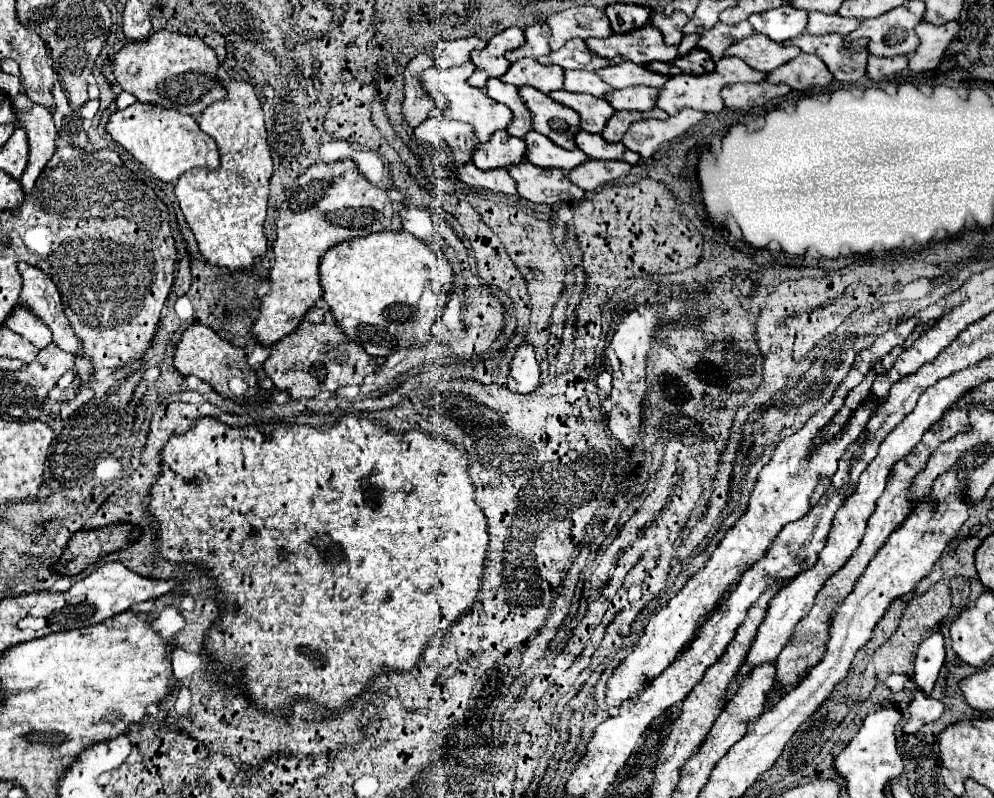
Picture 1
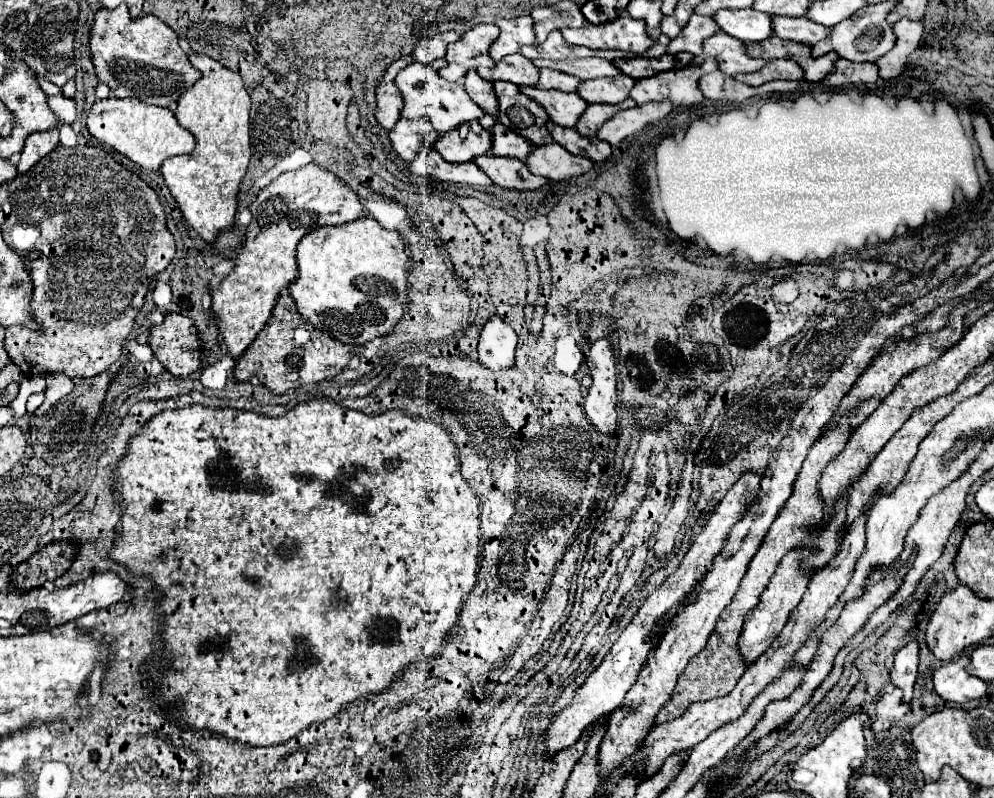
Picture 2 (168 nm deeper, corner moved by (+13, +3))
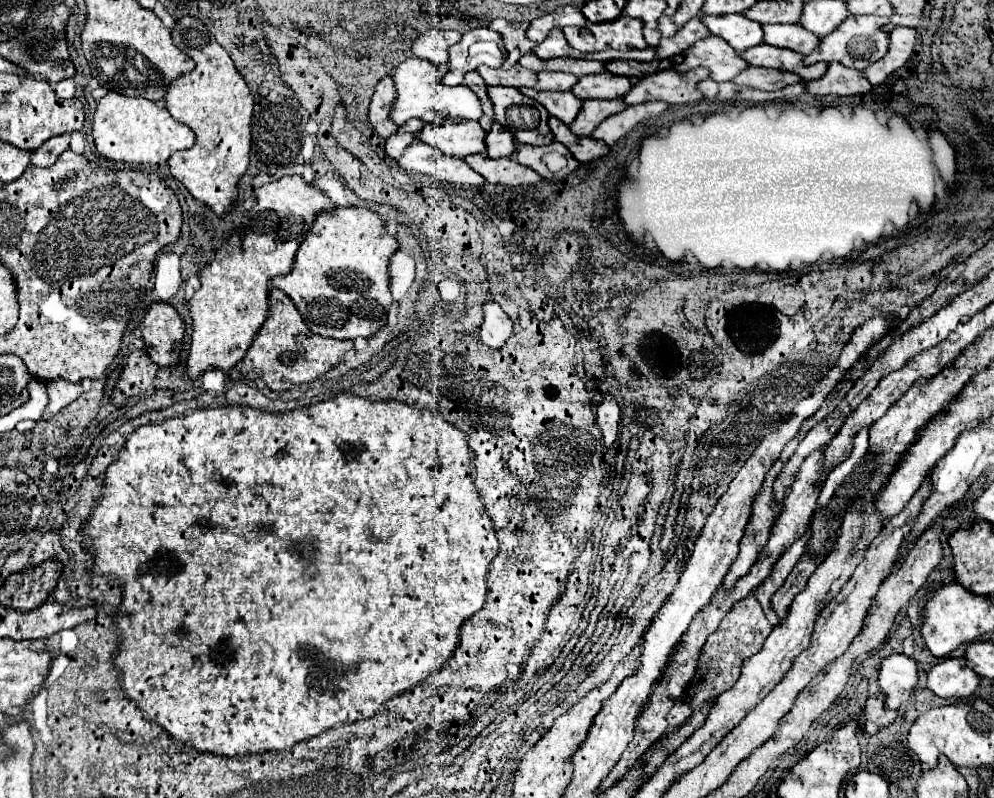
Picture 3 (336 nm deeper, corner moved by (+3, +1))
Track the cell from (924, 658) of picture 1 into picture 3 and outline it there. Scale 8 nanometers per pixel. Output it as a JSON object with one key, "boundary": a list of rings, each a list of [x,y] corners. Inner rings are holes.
{"boundary":[[[890,655],[882,659],[878,687],[884,693],[886,709],[898,709],[916,687],[916,661],[908,655]]]}

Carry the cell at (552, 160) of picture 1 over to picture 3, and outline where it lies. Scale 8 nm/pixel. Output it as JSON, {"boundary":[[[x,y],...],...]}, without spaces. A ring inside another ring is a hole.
{"boundary":[[[494,121],[492,129],[486,133],[486,155],[492,159],[498,157],[510,157],[516,143],[510,131],[506,131],[498,121]]]}

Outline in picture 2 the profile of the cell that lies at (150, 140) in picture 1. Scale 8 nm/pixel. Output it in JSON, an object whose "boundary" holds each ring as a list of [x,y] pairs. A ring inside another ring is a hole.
{"boundary":[[[110,97],[104,101],[96,101],[88,113],[86,127],[92,137],[116,149],[118,153],[126,155],[130,161],[134,161],[136,165],[148,171],[158,171],[168,157],[192,153],[192,147],[196,145],[196,139],[192,137],[192,133],[188,133],[184,127],[178,125],[170,109],[146,105],[136,99]]]}

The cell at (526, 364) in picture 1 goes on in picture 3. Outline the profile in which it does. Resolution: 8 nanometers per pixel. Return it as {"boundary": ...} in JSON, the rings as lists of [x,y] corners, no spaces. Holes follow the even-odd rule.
{"boundary":[[[484,301],[482,311],[484,311],[484,321],[480,325],[478,335],[482,343],[488,345],[490,349],[500,349],[512,335],[512,321],[494,301]]]}

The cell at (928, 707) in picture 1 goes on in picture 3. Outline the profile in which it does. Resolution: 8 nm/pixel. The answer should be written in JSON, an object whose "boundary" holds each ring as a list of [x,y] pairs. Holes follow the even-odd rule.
{"boundary":[[[882,693],[880,699],[874,699],[874,695],[870,695],[862,707],[862,715],[864,715],[864,725],[862,731],[868,735],[874,735],[874,723],[882,723],[882,727],[890,725],[896,719],[896,711],[886,711],[882,705]]]}

